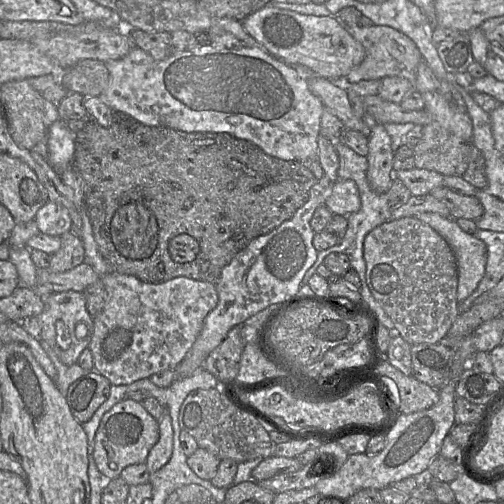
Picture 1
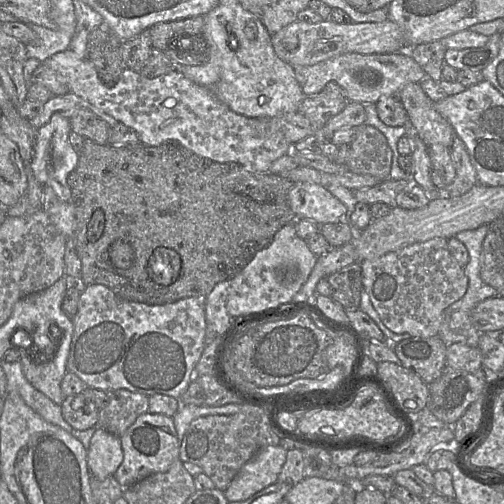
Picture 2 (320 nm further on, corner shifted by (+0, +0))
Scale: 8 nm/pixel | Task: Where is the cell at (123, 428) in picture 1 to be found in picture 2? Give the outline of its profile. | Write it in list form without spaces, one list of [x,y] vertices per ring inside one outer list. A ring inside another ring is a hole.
[[[144,413],[120,436],[123,461],[113,475],[123,487],[130,487],[136,482],[155,473],[169,470],[174,461],[179,459],[180,444],[173,418],[162,414]]]

